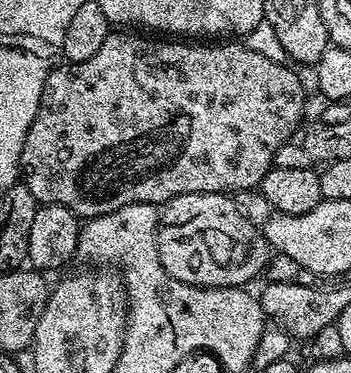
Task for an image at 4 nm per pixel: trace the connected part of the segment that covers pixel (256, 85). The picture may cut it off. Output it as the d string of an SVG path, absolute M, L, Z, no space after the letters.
M111 31L104 39L104 44L100 46L100 51L96 51L96 55L92 55L92 59L58 63L50 70L48 79L44 83L40 107L36 111L36 119L28 127L28 135L24 139L24 147L22 148L20 173L24 178L24 183L28 187L28 191L32 191L32 195L36 195L39 205L68 207L68 211L72 211L80 219L89 219L91 217L102 217L105 213L111 213L120 207L128 207L132 203L148 203L149 205L161 206L163 203L171 201L174 197L179 197L185 193L225 193L227 195L237 195L243 191L257 190L261 186L264 175L273 166L274 156L278 148L286 144L287 141L291 140L299 132L298 124L301 123L302 112L306 109L306 89L302 86L301 79L289 69L291 66L281 61L264 59L264 55L256 55L256 51L252 51L244 43L187 43L182 39L158 39L162 41L149 41L148 38L137 37L134 33L137 32Z

